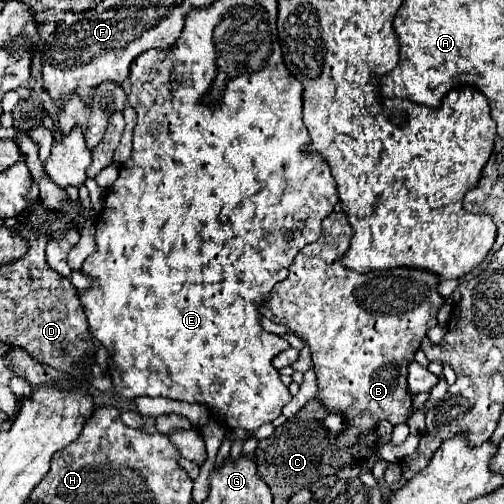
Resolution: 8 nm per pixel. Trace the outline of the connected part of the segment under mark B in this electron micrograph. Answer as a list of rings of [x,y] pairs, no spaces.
[[[331,213],[323,221],[323,235],[299,251],[295,263],[289,267],[285,281],[275,285],[265,305],[271,311],[275,323],[287,325],[295,335],[303,337],[311,347],[313,369],[317,373],[317,397],[329,409],[329,413],[341,413],[349,423],[349,439],[341,447],[353,445],[363,433],[371,431],[381,419],[393,425],[407,421],[411,409],[411,395],[407,391],[407,365],[413,361],[413,353],[421,347],[429,327],[437,325],[437,311],[443,307],[443,297],[437,291],[439,277],[425,269],[395,267],[385,271],[355,273],[341,265],[347,247],[353,237],[345,213]]]

